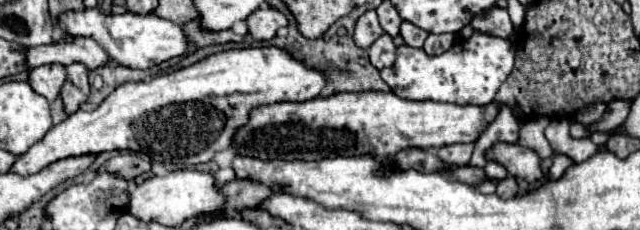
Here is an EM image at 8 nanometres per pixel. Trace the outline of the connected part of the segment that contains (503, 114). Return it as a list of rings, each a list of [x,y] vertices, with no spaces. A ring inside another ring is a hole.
[[[505,106],[475,142],[475,152],[469,164],[485,166],[489,162],[487,154],[497,142],[517,142],[517,136],[519,136],[519,124],[513,120],[513,114]]]

